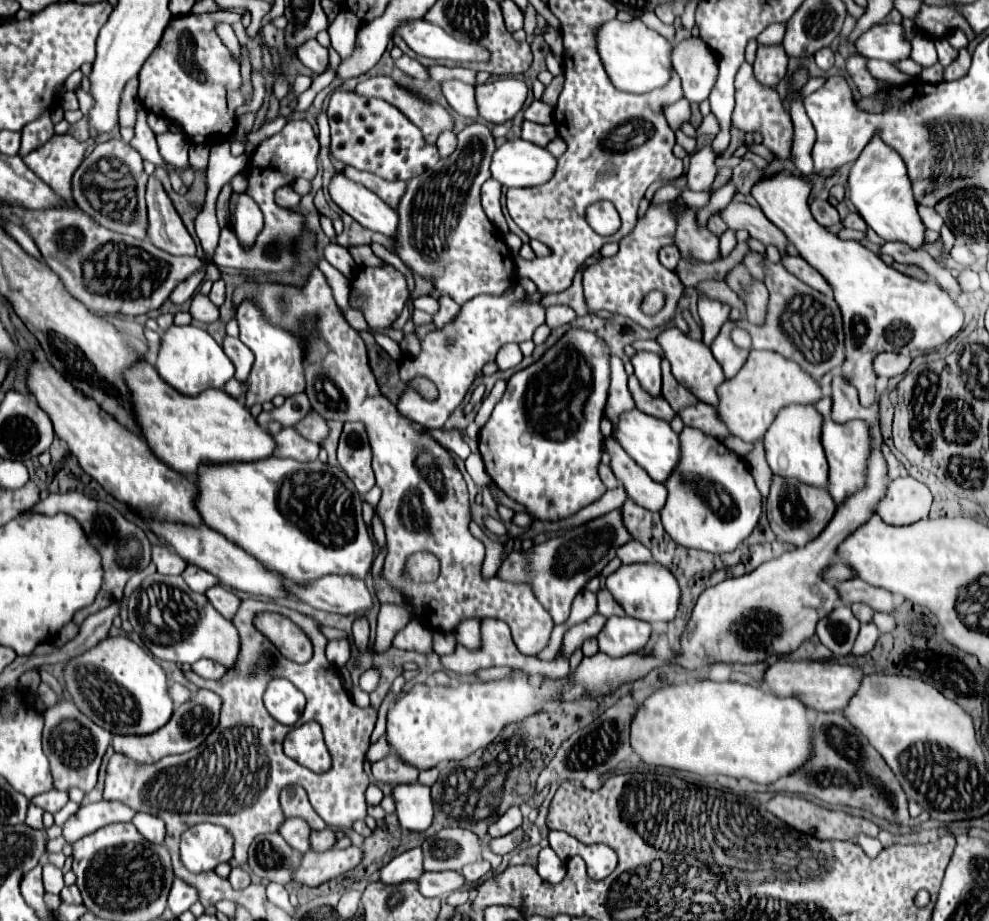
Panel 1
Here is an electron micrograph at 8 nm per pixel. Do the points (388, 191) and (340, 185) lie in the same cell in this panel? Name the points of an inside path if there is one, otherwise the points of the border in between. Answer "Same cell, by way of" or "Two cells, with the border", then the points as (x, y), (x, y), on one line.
Two cells, with the border (342, 171), (351, 181), (356, 181), (362, 184), (362, 186), (367, 187), (369, 191), (375, 193), (391, 209), (398, 210)

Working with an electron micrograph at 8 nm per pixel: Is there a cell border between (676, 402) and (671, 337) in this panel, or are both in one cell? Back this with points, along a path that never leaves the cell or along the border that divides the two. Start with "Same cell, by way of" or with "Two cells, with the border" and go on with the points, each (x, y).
Two cells, with the border (662, 358), (667, 359), (670, 363), (675, 379), (687, 387), (693, 395), (696, 395), (699, 401)

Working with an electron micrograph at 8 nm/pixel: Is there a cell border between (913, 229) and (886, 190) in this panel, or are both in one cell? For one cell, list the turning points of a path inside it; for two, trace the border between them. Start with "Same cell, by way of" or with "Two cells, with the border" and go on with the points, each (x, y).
Same cell, by way of (896, 210)

